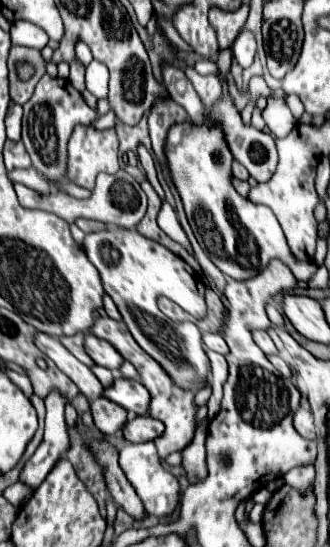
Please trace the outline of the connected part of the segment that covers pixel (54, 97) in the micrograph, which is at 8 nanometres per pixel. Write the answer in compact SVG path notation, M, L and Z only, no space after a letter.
M44 75L36 85L34 95L24 103L22 119L22 143L26 145L34 169L48 181L64 181L68 171L68 139L72 129L76 123L84 125L92 123L92 119L96 119L96 113L86 105L84 97L70 85L70 81Z

